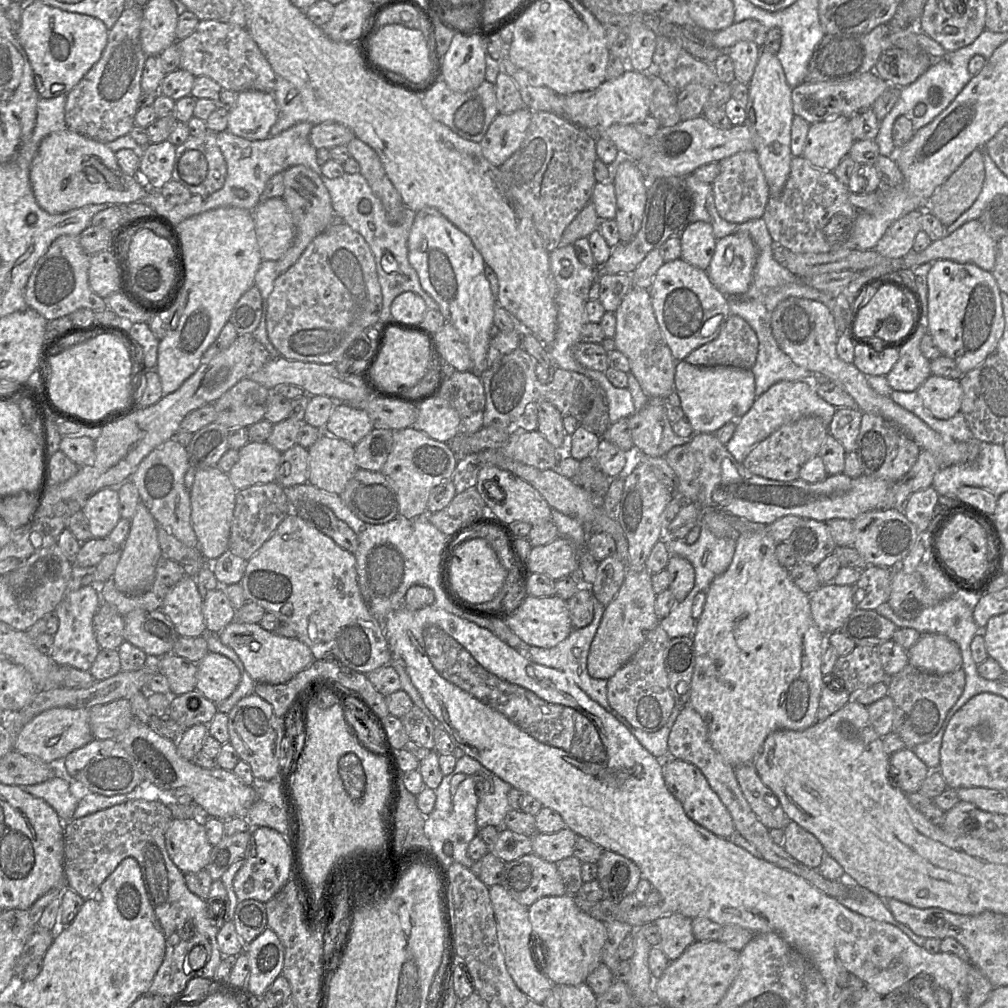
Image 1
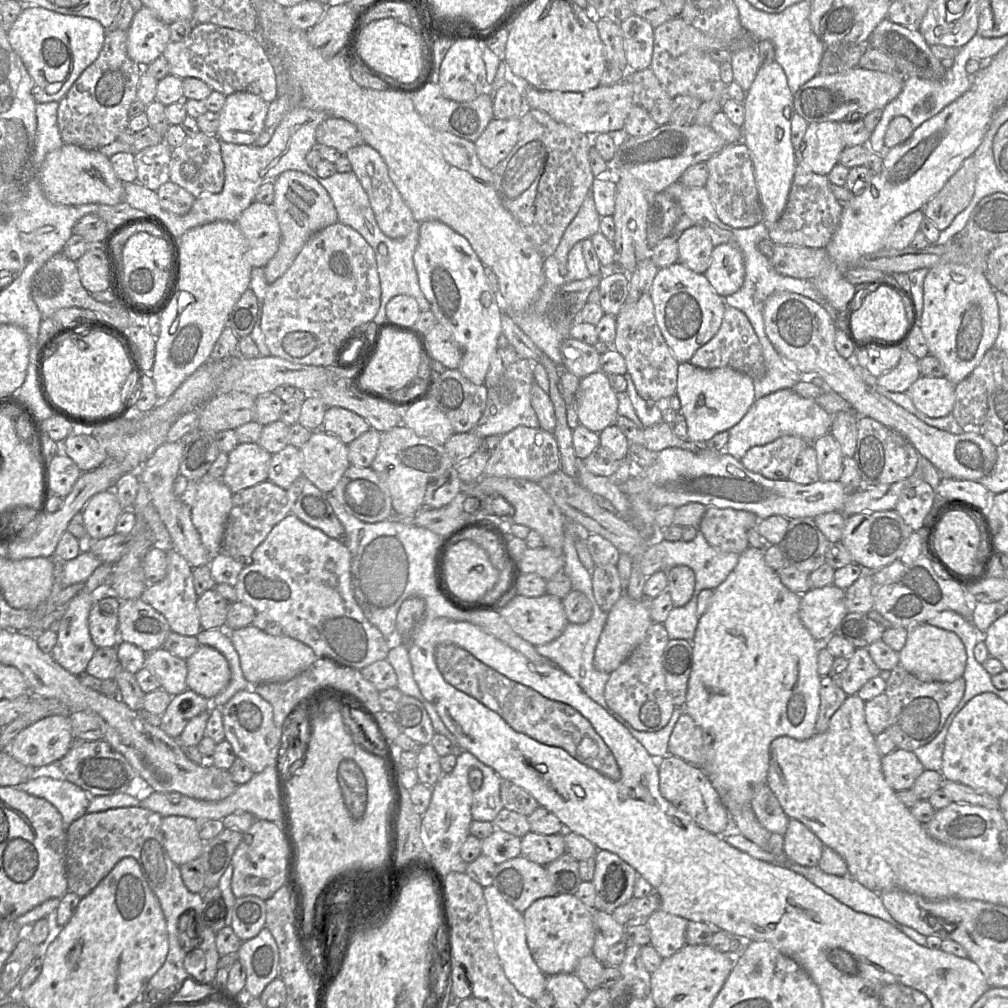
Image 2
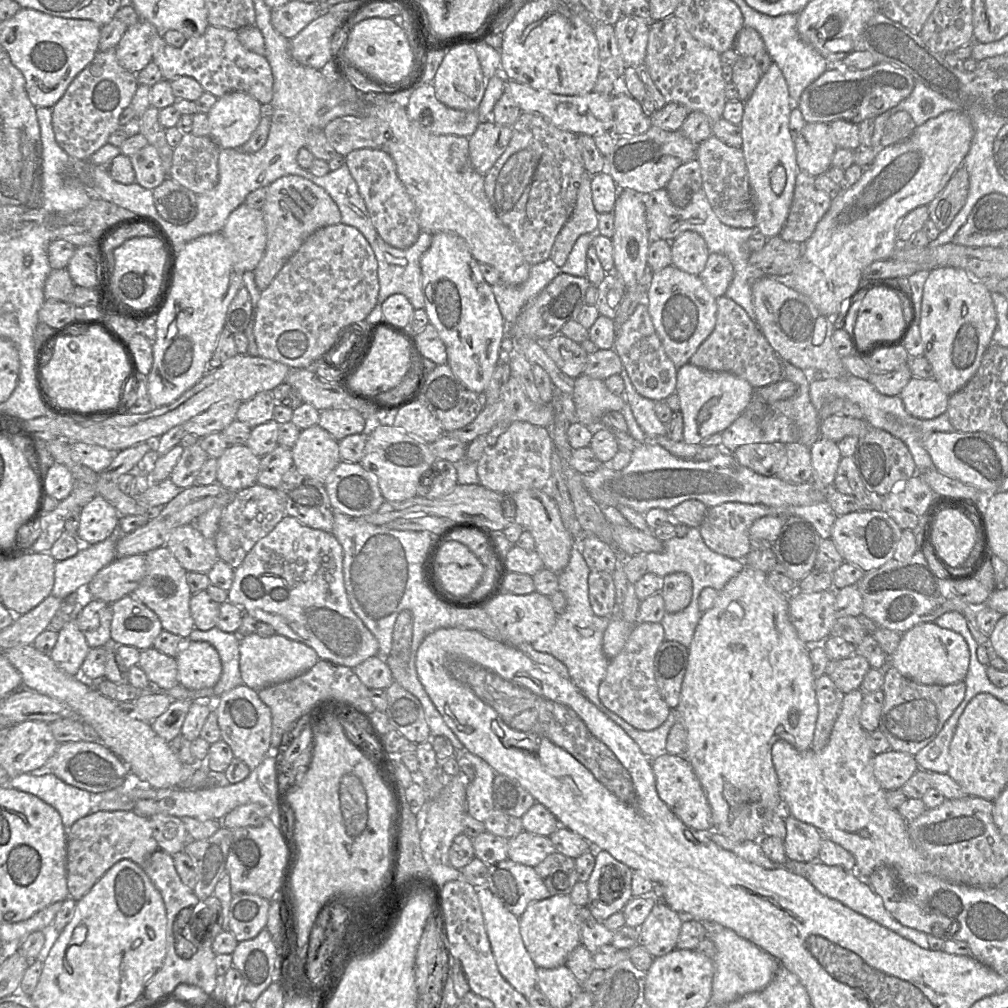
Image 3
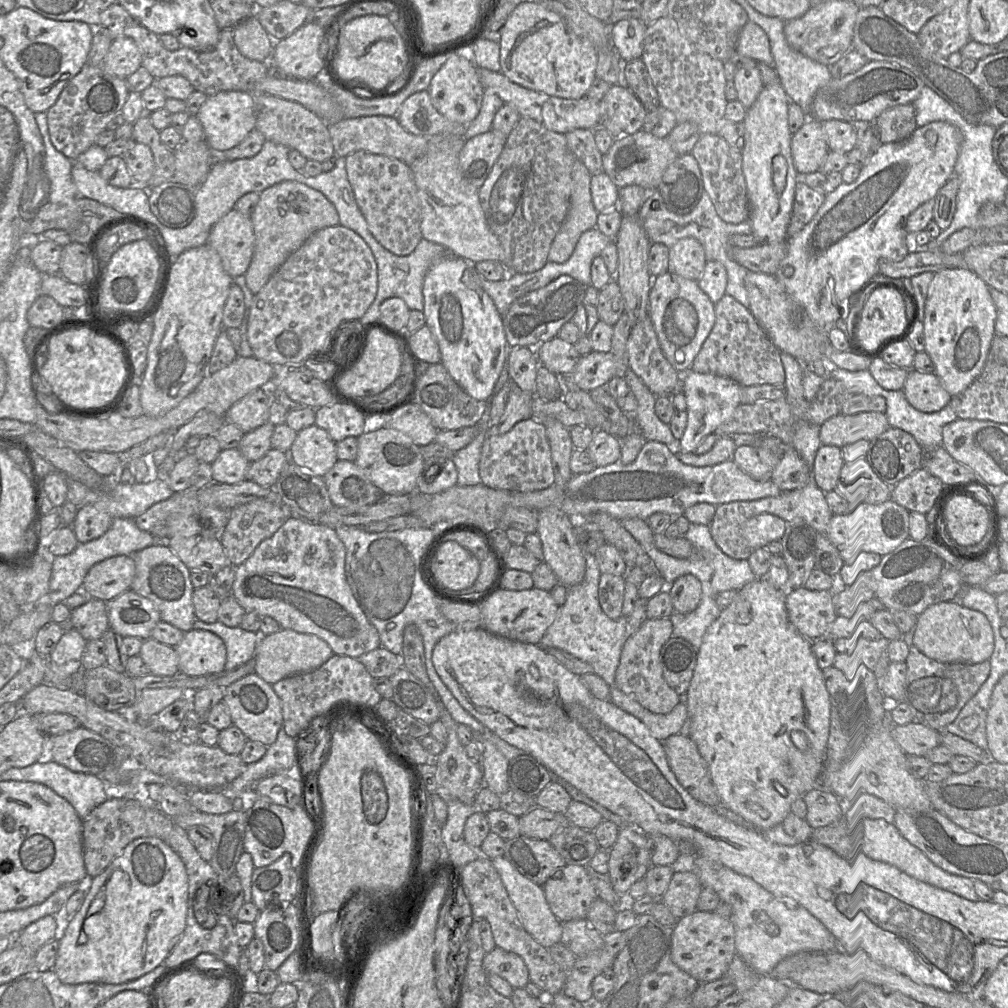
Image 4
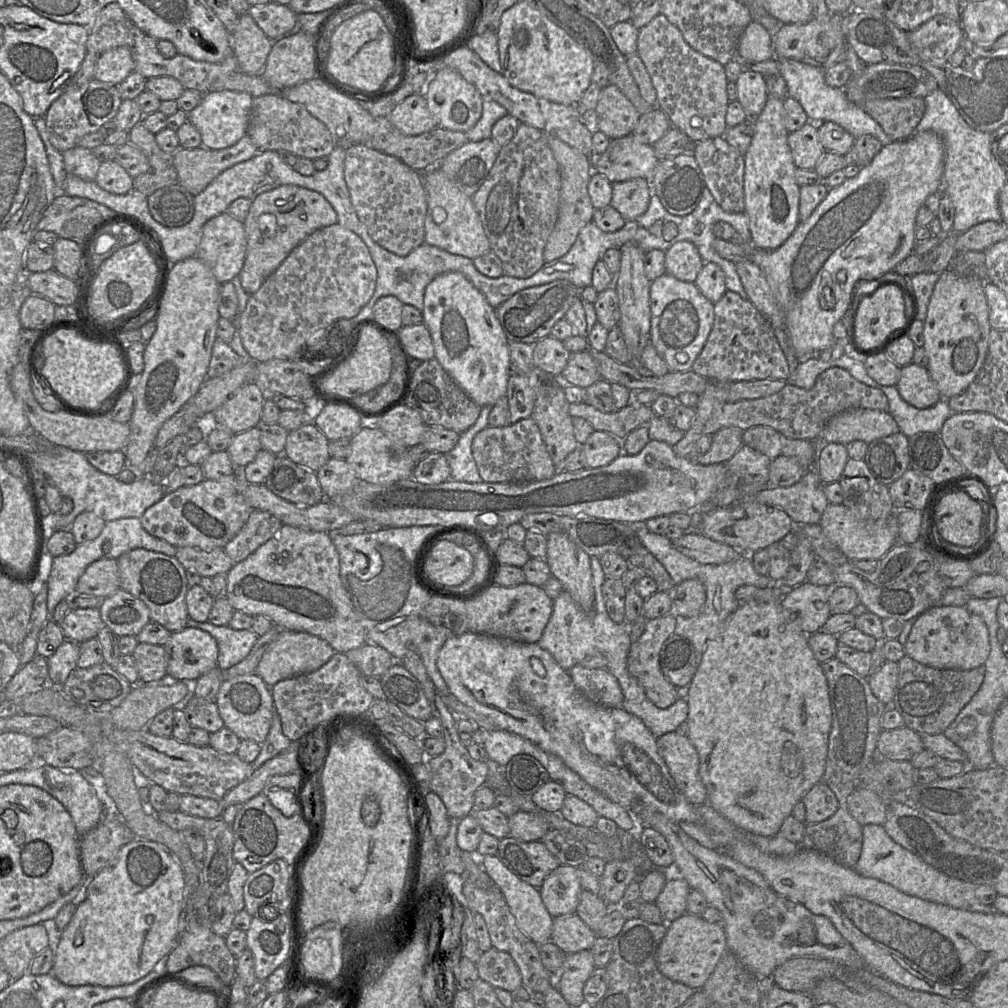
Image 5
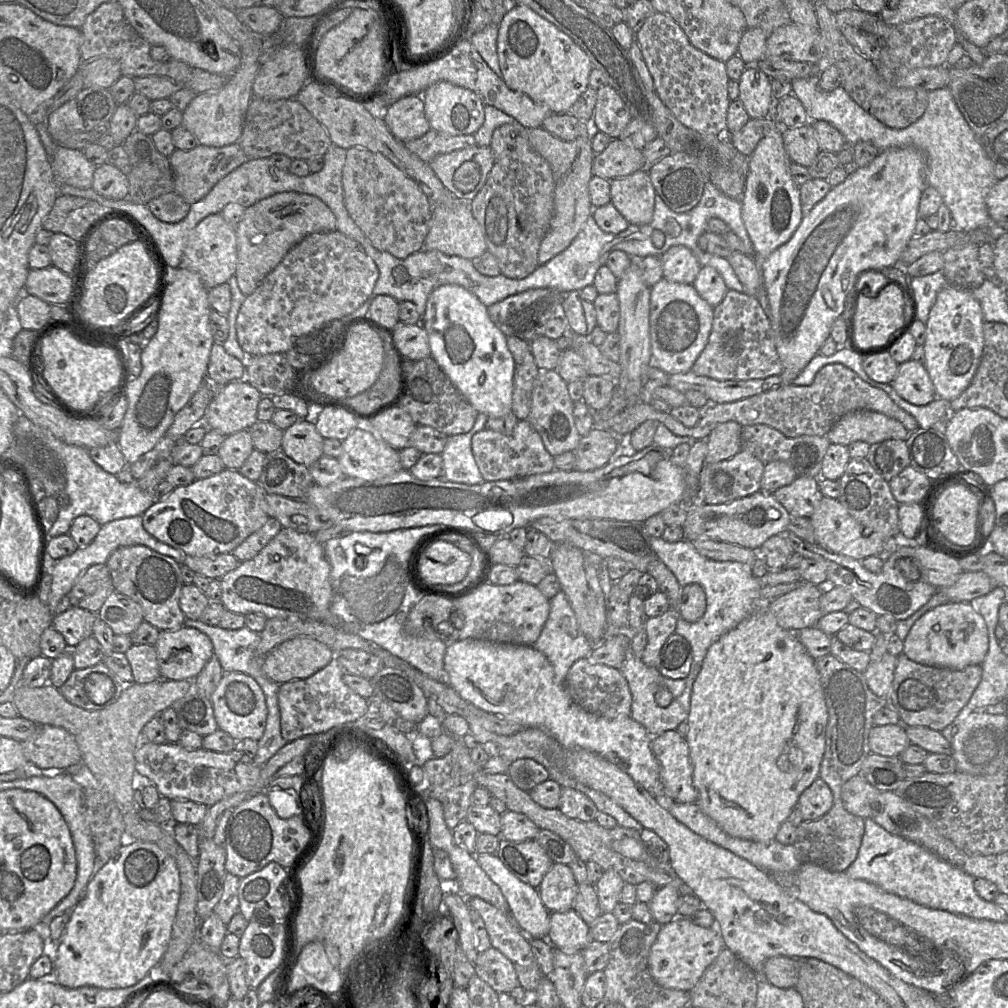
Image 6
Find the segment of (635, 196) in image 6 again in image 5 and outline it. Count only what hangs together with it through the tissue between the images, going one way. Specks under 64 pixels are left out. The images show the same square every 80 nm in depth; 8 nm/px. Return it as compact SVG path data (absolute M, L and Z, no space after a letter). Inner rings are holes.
M644 178L613 183L611 205L626 221L635 220L644 214L652 195L649 181Z

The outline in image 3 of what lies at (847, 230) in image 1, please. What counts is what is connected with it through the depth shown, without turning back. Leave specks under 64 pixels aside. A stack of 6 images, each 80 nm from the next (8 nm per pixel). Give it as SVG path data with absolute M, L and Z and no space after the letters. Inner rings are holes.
M799 171L793 200L779 237L804 244L831 206L832 198L815 186L815 177Z

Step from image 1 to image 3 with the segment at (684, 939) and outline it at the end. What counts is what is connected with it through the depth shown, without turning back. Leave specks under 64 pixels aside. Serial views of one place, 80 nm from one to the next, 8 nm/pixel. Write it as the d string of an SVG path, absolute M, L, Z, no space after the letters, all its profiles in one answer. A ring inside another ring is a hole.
M658 901L639 926L640 944L655 958L676 949L683 915Z

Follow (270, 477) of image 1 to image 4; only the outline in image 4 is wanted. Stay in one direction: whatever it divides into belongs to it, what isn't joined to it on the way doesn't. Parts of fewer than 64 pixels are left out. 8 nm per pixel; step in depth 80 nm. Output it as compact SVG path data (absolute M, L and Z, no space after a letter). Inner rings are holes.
M238 448L221 450L211 463L214 483L235 484L247 479L249 462Z

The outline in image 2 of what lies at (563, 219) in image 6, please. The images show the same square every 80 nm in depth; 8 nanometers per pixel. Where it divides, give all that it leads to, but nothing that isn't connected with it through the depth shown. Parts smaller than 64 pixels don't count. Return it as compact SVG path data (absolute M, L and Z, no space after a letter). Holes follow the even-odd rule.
M591 189L591 192L585 198L578 213L566 228L562 239L553 254L559 262L559 265L568 265L569 251L576 243L591 238L600 231L600 219L601 217L596 210Z

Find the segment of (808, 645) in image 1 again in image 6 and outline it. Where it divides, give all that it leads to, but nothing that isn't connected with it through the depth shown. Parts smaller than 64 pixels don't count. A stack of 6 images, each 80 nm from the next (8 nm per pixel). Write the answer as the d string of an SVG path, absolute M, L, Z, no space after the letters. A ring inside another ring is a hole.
M763 606L709 647L693 684L686 741L698 793L695 803L730 836L772 841L802 792L819 777L827 722L815 659L799 641L796 631L781 628Z

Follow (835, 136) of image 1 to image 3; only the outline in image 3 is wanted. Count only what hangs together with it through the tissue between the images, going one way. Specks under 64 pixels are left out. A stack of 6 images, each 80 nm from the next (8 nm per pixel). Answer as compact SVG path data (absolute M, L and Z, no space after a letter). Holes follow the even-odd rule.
M806 123L794 146L799 171L813 177L827 173L838 149L826 123Z

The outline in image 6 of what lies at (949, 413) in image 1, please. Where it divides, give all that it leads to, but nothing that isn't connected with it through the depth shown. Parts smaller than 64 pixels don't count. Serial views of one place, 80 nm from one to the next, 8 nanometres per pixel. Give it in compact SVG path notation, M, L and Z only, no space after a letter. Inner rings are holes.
M912 359L898 365L890 385L900 397L913 405L927 405L937 398L925 366Z

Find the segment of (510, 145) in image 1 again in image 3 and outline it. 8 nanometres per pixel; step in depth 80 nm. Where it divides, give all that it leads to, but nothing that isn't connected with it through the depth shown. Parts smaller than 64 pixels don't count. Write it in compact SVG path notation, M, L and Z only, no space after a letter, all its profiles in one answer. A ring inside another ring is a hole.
M491 119L480 122L475 132L468 137L473 169L485 176L506 150L511 136L512 126L499 125Z

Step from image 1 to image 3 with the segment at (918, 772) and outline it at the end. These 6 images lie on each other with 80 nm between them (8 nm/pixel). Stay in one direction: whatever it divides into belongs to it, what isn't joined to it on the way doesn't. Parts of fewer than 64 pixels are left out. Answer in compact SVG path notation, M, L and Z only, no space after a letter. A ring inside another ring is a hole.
M891 749L874 755L872 766L877 781L885 791L901 788L919 769L912 755Z

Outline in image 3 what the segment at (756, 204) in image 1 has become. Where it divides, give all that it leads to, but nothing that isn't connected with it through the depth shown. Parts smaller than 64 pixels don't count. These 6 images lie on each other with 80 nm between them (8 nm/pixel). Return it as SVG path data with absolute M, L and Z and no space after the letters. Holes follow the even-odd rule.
M712 134L698 144L696 160L701 167L702 188L718 219L734 228L755 227L754 203L742 149L731 147Z

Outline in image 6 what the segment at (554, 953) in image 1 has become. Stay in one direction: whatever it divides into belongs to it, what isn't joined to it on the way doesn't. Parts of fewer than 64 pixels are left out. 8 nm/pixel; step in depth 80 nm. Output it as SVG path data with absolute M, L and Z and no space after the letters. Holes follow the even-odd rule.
M476 854L475 857L488 877L500 888L518 928L527 937L546 939L550 929L550 912L543 905L538 890L514 876L496 854Z

